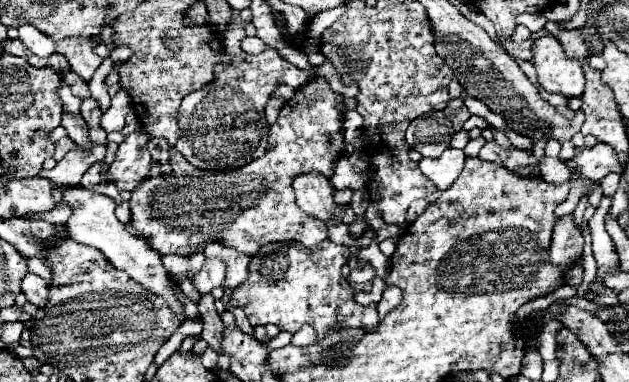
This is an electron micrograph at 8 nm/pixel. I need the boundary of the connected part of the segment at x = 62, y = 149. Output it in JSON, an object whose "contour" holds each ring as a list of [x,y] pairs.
{"contour":[[[65,136],[65,138],[61,138],[57,144],[55,144],[55,154],[53,154],[53,158],[55,160],[61,160],[69,150],[73,150],[73,140],[69,138],[69,136]]]}

